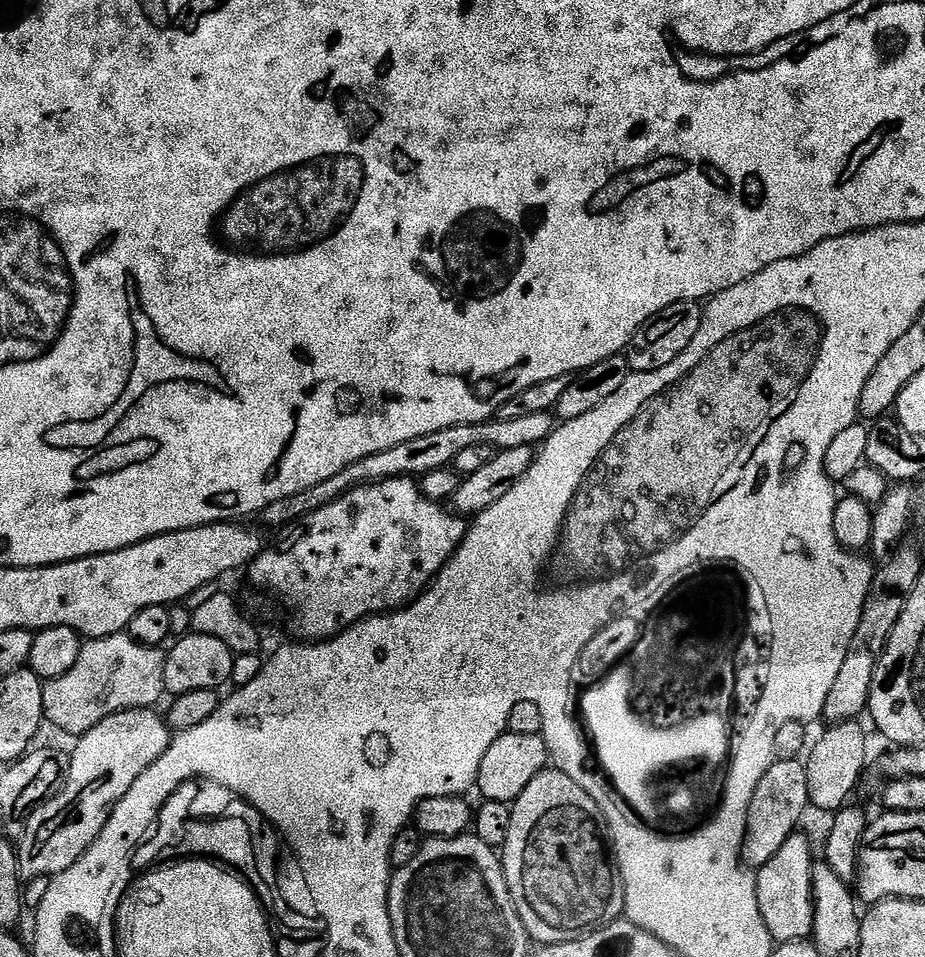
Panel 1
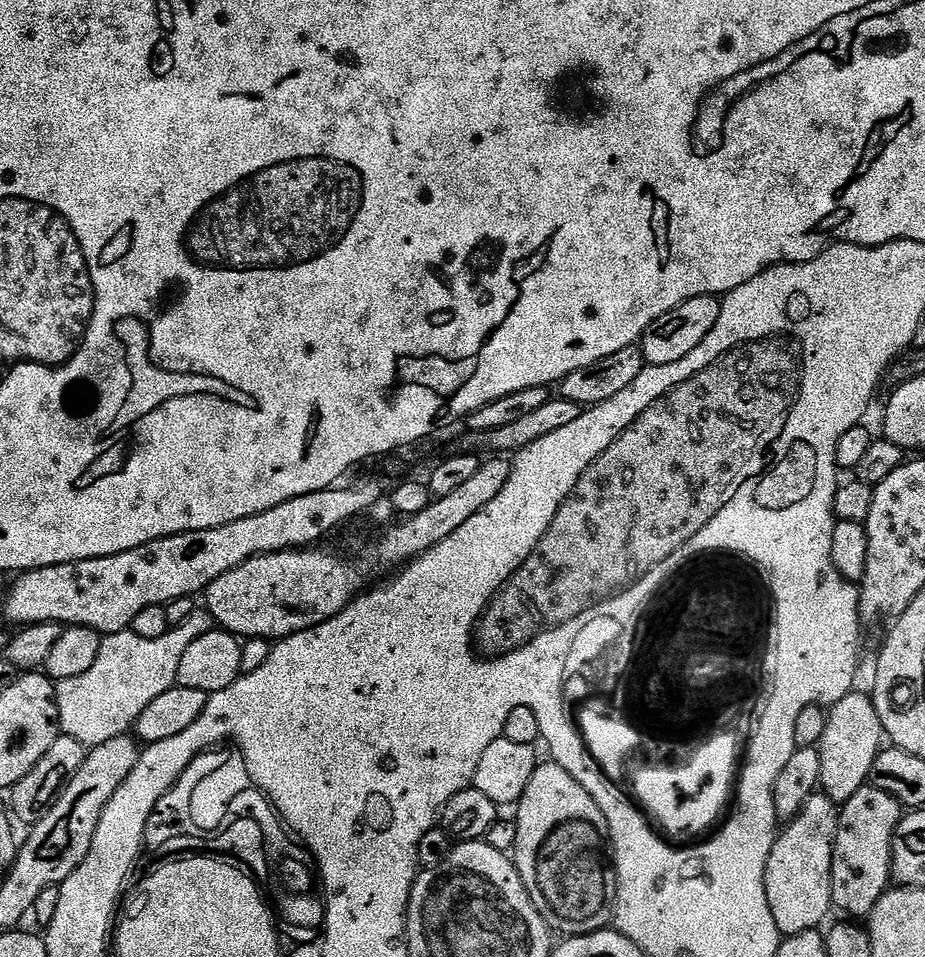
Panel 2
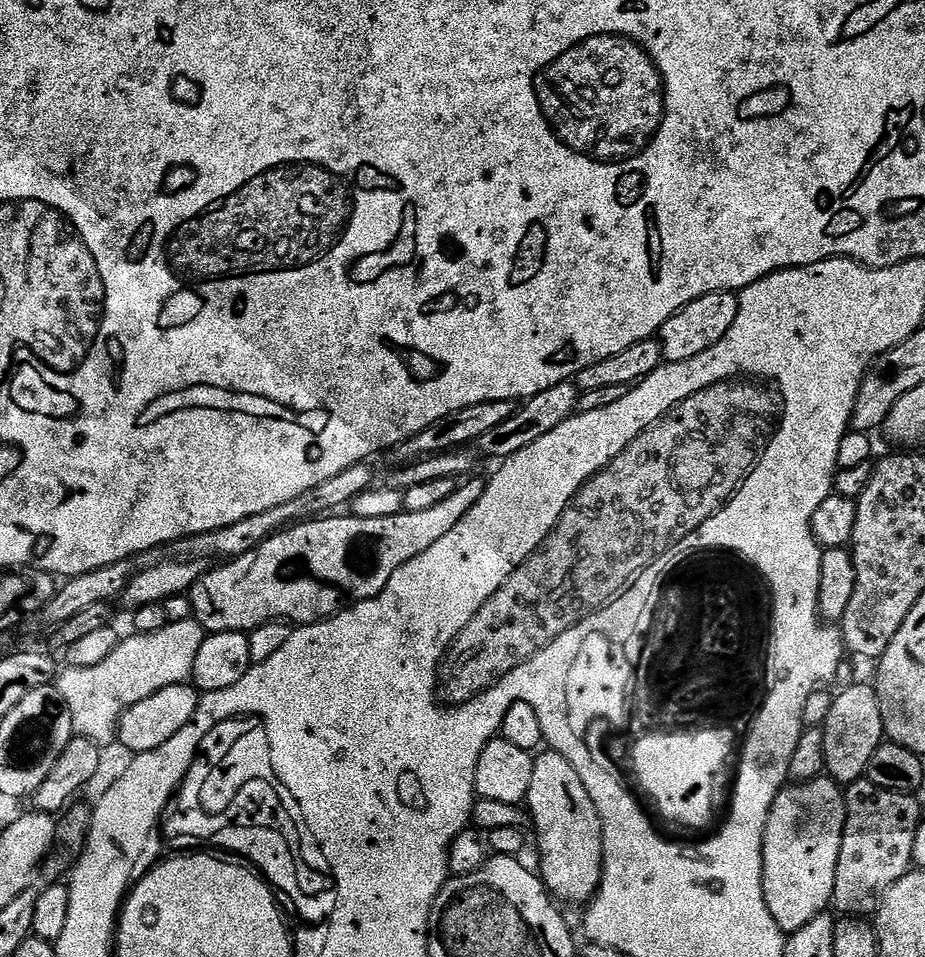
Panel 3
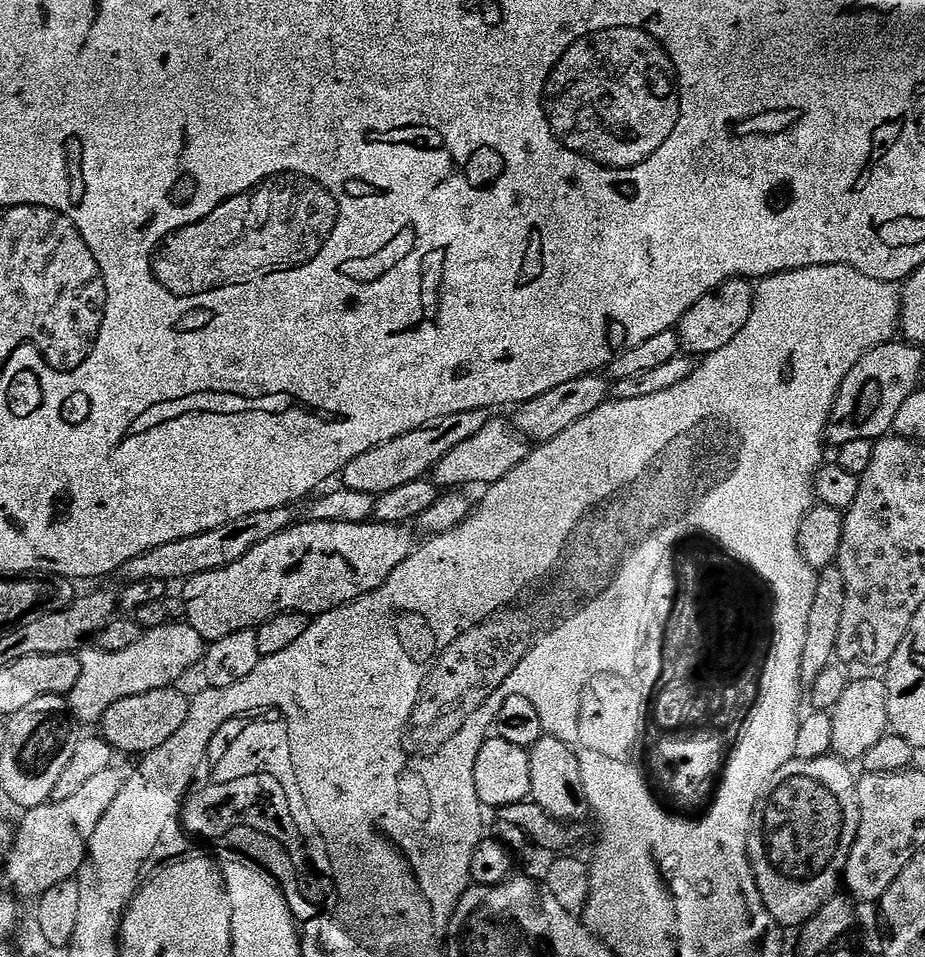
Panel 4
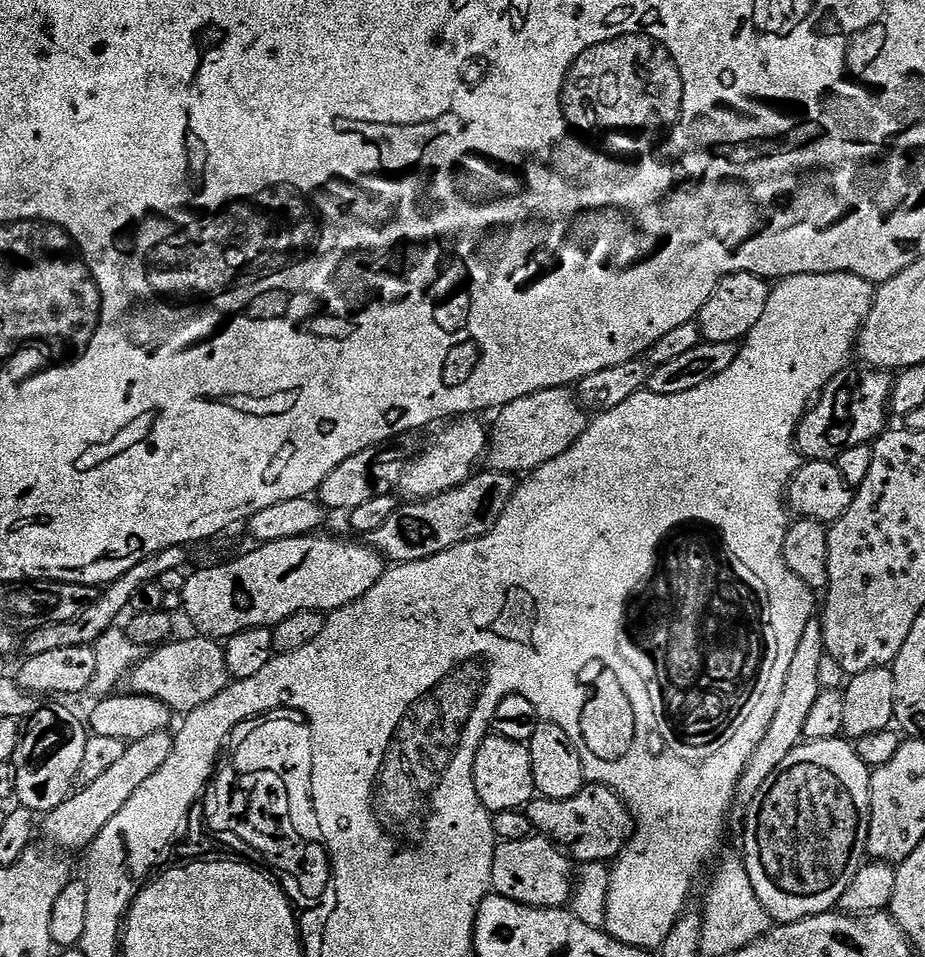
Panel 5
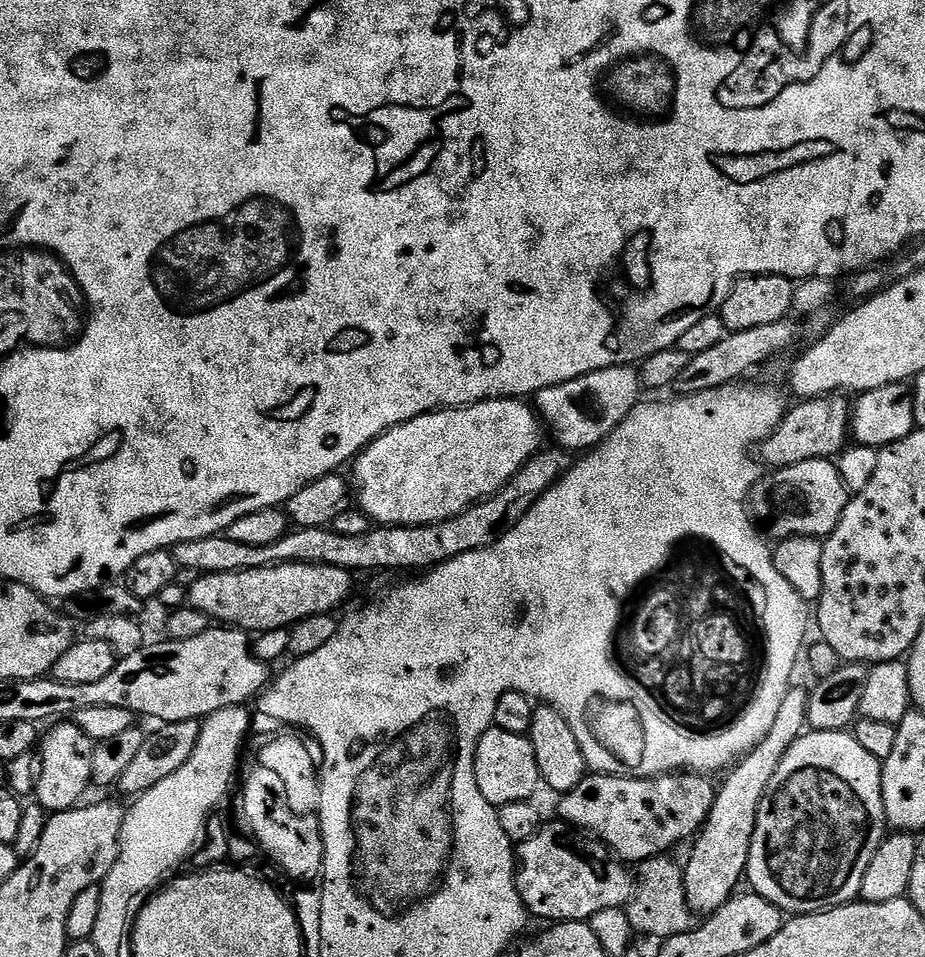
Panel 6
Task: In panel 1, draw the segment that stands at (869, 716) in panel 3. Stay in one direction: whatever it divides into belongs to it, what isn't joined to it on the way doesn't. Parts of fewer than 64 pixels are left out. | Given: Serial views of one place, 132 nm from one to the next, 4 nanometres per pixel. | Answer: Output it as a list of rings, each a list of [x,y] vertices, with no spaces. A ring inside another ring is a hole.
[[[848,720],[844,724],[831,725],[820,741],[811,745],[806,756],[808,766],[808,802],[813,809],[835,814],[849,803],[852,791],[860,784],[864,763],[868,760],[868,736],[863,723]]]

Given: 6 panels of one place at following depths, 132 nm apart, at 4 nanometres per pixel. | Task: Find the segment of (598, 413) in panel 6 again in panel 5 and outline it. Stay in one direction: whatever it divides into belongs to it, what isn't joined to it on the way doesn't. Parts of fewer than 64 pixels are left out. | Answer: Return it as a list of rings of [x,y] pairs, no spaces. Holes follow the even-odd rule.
[[[571,387],[538,390],[534,394],[526,394],[526,398],[518,398],[518,402],[510,402],[499,409],[497,416],[500,417],[497,418],[496,425],[491,425],[490,428],[490,451],[486,460],[487,463],[492,463],[489,464],[491,471],[513,474],[527,474],[538,470],[546,462],[554,462],[558,454],[566,454],[566,450],[570,450],[570,446],[574,446],[574,442],[582,438],[590,423],[589,413]]]

